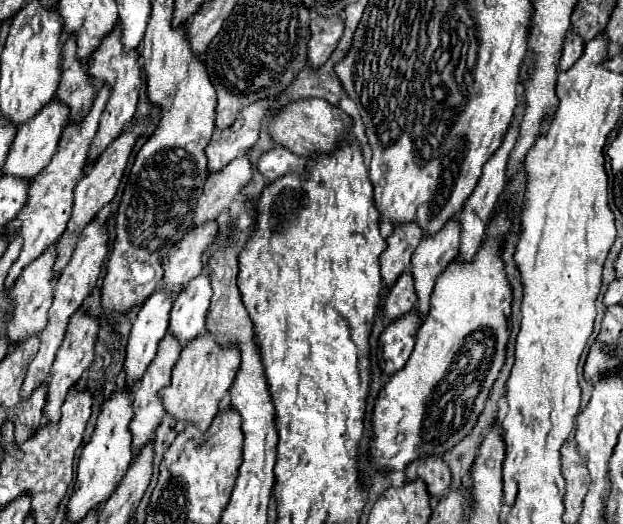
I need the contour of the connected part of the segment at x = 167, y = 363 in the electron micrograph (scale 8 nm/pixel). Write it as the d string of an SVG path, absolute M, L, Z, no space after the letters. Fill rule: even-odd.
M166 333L166 337L162 339L162 343L158 345L158 353L154 357L154 361L148 365L146 375L142 377L142 381L138 383L138 387L134 389L134 419L130 423L130 431L132 431L132 447L134 447L134 455L138 455L138 451L154 437L154 429L158 427L162 415L164 415L164 407L162 407L162 397L158 395L160 389L164 389L166 385L170 385L170 373L174 369L174 365L180 359L180 351L182 351L182 343L172 335Z

